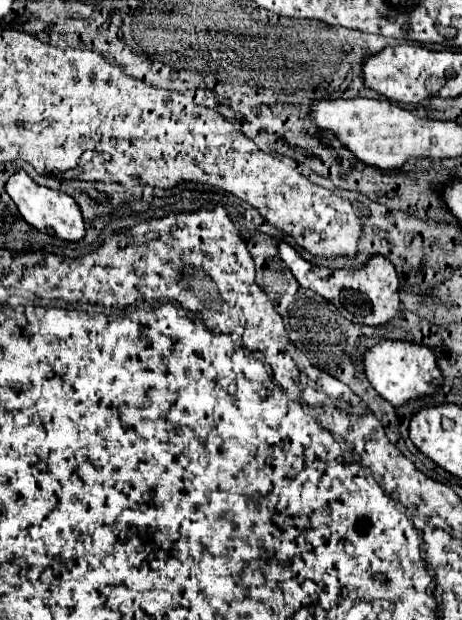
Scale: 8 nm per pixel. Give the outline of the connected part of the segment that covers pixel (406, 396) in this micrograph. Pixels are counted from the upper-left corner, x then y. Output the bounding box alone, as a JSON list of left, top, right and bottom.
[363,339,443,407]

